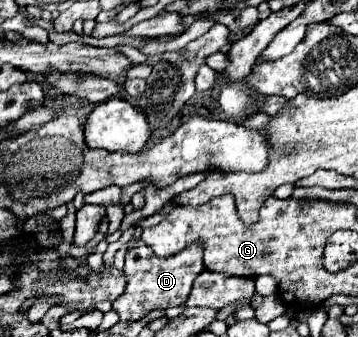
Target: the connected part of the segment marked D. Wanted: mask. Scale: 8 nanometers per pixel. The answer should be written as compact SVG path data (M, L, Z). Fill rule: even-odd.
M137 241L133 249L129 249L125 257L125 277L127 289L125 293L113 301L113 309L119 313L121 321L139 321L153 309L169 309L187 301L191 285L195 277L203 271L203 245L199 241L187 245L177 255L159 259L155 253L143 243Z

